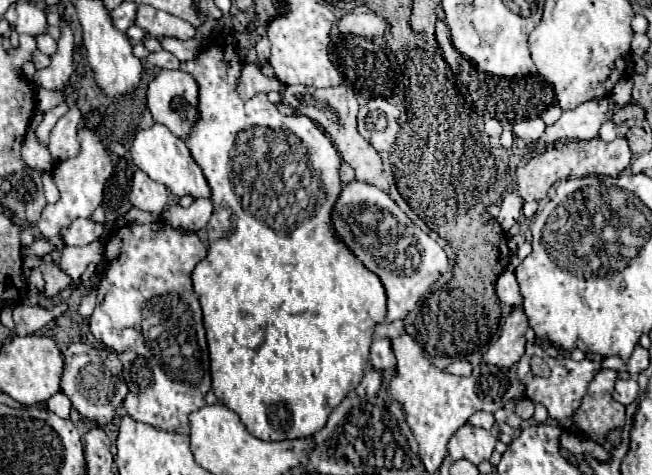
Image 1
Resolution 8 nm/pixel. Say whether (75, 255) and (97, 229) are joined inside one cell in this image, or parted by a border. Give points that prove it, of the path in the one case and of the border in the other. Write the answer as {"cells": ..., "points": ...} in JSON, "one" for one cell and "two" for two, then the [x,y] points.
{"cells":"two","points":[[63,245],[84,246],[85,244],[90,244],[91,242],[100,240]]}

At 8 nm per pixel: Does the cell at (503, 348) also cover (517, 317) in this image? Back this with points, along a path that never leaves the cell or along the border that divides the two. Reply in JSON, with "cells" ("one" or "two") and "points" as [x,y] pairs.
{"cells":"one","points":[[513,334]]}

